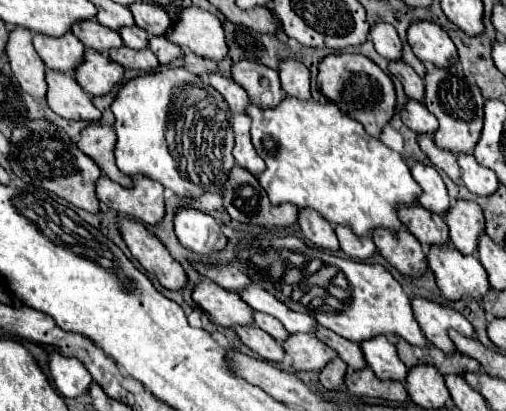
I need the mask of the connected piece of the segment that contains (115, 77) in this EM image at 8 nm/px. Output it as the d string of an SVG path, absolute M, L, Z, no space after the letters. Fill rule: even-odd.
M85 49L85 59L73 73L75 81L89 95L105 95L123 79L123 67L119 63L111 61L107 53L95 53L91 49Z

